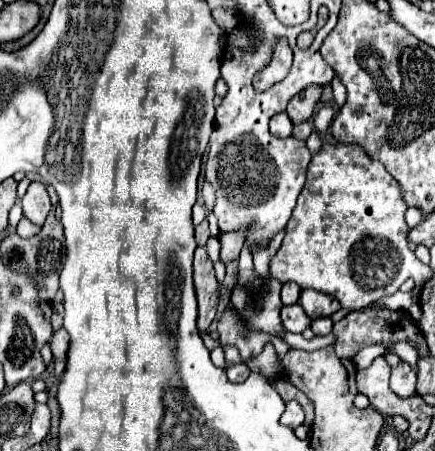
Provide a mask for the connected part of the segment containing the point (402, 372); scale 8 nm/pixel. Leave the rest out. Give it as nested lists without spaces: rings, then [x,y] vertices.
[[[400,362],[398,366],[392,366],[390,376],[390,388],[401,398],[408,398],[416,393],[417,375],[410,364]]]

